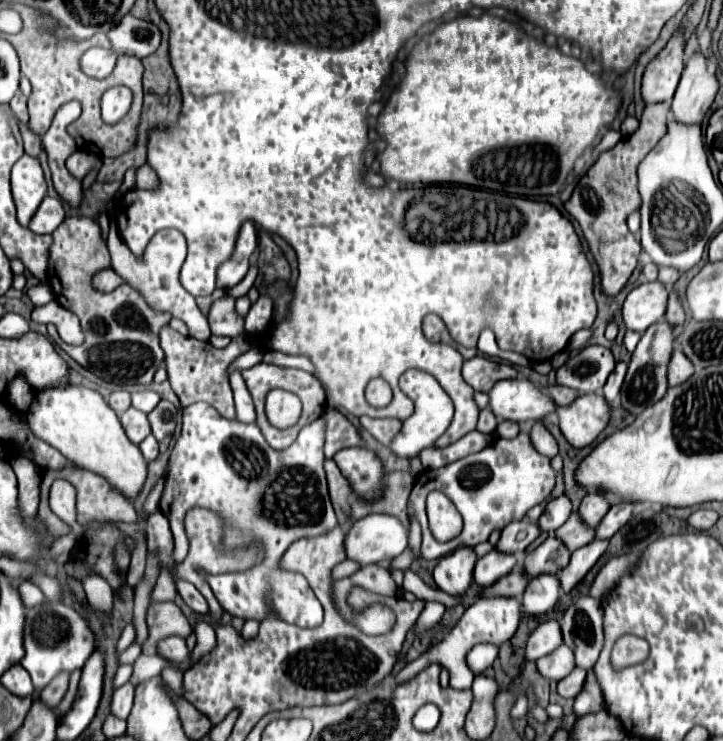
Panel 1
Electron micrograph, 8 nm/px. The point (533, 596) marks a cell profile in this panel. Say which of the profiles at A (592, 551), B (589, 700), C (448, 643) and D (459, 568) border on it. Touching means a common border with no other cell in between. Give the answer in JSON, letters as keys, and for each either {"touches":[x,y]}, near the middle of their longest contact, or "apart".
{"A":{"touches":[560,584]},"B":"apart","C":{"touches":[522,607]},"D":"apart"}

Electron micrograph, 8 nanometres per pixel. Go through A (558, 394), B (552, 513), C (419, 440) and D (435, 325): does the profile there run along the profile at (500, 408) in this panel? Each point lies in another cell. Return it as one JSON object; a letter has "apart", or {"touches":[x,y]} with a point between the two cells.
{"A":{"touches":[549,397]},"B":"apart","C":"apart","D":"apart"}

